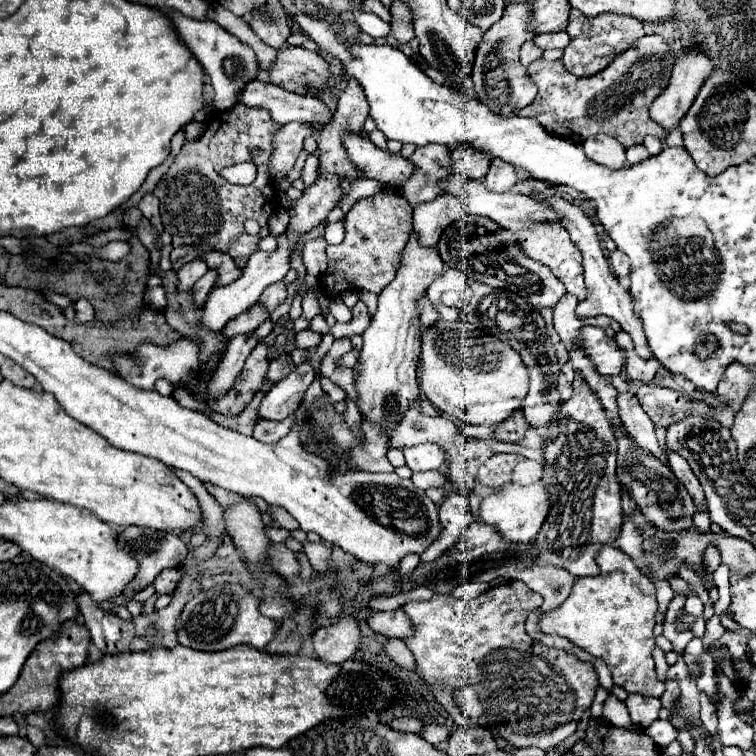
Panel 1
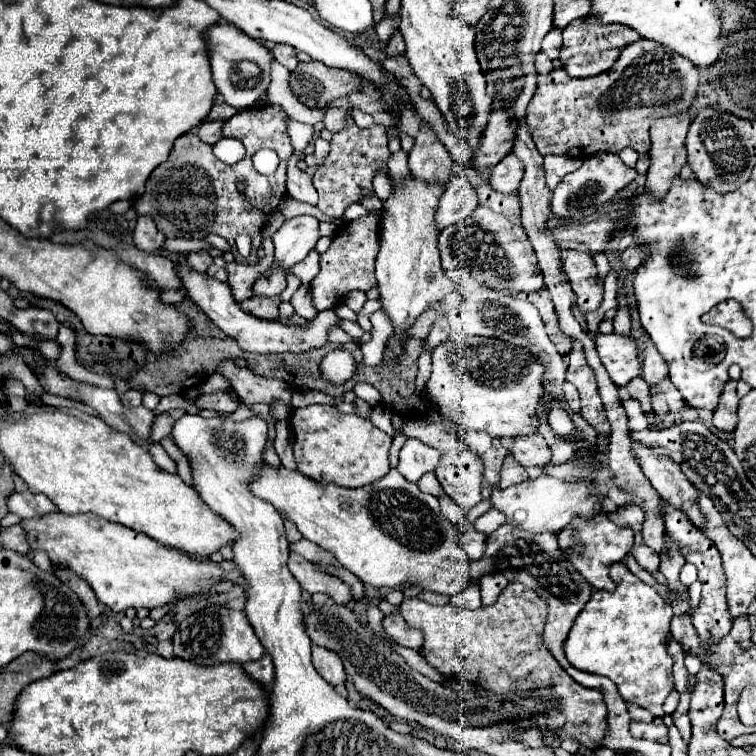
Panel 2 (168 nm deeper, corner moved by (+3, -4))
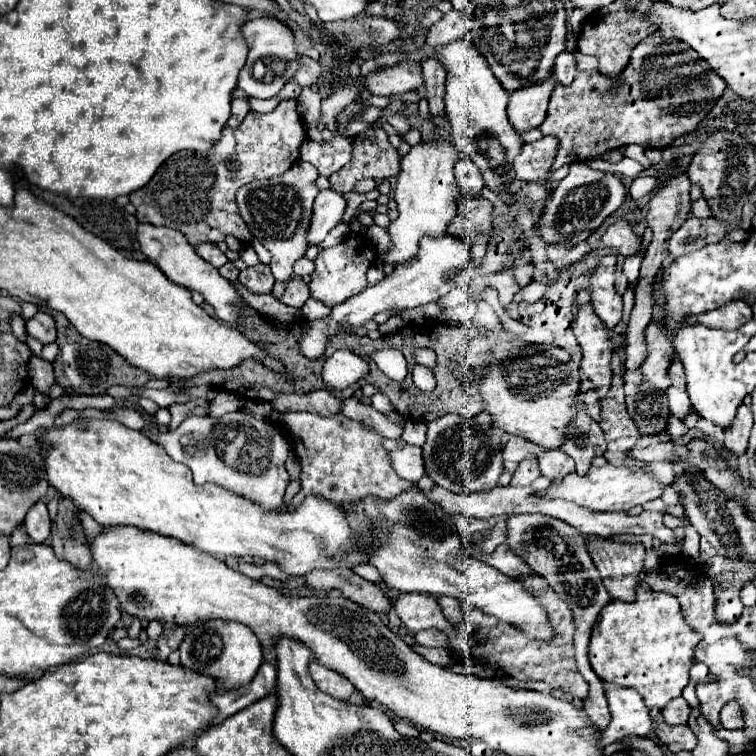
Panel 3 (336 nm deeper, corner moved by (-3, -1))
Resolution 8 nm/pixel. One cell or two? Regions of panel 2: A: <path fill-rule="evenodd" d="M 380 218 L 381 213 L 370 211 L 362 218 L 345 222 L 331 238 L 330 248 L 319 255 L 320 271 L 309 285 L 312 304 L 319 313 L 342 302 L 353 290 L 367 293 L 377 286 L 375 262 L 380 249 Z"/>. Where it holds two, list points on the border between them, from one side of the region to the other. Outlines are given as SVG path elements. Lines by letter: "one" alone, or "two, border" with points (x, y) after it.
A: one

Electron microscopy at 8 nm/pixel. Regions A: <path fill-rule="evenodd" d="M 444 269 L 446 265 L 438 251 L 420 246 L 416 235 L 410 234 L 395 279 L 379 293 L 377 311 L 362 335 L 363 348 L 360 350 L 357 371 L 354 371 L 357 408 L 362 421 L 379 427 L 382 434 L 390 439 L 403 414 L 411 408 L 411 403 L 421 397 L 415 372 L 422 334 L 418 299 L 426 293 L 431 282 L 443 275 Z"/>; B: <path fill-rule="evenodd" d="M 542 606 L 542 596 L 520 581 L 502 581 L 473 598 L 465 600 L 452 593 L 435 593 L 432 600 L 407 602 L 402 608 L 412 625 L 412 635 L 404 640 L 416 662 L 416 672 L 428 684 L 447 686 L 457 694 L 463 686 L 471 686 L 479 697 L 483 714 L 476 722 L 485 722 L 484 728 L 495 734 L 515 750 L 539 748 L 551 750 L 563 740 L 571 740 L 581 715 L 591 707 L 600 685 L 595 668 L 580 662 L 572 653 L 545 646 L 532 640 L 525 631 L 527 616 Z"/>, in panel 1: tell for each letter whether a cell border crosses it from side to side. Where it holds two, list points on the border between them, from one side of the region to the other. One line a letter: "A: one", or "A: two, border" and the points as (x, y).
A: one
B: one

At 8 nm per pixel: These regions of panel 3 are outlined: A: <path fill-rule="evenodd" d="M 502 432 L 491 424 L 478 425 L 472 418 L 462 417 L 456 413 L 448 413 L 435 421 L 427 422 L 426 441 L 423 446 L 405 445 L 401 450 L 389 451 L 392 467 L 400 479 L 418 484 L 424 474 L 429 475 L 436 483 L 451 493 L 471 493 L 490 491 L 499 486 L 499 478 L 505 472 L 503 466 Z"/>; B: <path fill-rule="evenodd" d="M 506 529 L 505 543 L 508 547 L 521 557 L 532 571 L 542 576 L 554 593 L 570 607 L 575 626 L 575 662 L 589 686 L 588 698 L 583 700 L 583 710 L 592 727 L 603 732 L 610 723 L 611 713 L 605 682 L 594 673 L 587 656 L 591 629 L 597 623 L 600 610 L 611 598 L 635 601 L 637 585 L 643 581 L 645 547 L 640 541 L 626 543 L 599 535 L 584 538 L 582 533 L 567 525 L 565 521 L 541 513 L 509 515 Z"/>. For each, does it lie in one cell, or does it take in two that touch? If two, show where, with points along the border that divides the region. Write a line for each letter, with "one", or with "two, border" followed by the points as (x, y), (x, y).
A: two, border (422, 446), (423, 460), (425, 473)
B: two, border (585, 538), (586, 551), (598, 572), (603, 586), (611, 597)

